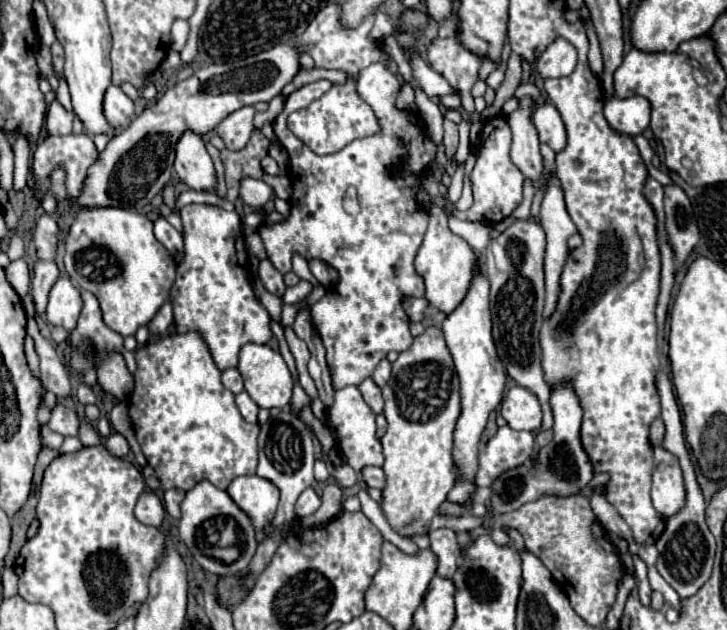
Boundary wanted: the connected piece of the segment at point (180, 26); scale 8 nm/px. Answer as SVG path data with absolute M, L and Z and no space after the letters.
M178 19L178 21L172 25L170 39L172 39L172 45L184 45L186 39L188 39L188 21Z

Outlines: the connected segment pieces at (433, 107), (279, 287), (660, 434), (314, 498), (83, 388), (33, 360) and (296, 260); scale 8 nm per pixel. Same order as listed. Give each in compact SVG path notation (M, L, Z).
M416 87L416 99L414 99L414 103L420 109L420 115L422 115L422 121L426 125L428 135L432 137L434 143L440 143L442 141L442 119L444 119L442 111L440 111L440 105L436 101L428 99L426 93L420 87Z
M264 259L264 261L260 263L258 275L260 275L260 281L264 283L264 287L266 287L270 293L282 297L282 293L286 291L286 285L284 285L284 281L282 281L282 273L272 265L272 261Z
M658 417L658 419L652 423L652 427L650 427L650 443L652 443L654 447L660 447L660 445L662 445L662 439L664 439L664 433L666 433L664 421Z
M308 487L306 491L302 491L302 495L296 501L296 507L294 507L296 509L296 517L312 515L318 507L320 507L320 497L312 487Z
M80 383L78 391L76 391L76 397L82 405L88 405L88 403L96 403L96 395L92 391L92 387L88 387L86 383Z
M26 337L26 357L28 357L28 365L30 365L32 373L34 373L34 377L38 377L38 375L40 375L38 355L36 355L36 351L34 351L34 341L32 341L32 337Z
M298 253L292 255L292 271L294 271L300 279L306 279L306 281L312 281L312 285L318 285L318 281L312 277L312 273L310 273L310 269L308 269L308 261L306 261L302 255L298 255Z

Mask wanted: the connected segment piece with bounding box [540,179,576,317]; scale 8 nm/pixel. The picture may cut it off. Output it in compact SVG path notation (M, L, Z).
M550 179L550 183L548 183L548 191L546 191L542 207L540 207L540 221L546 231L544 317L548 317L548 313L552 313L552 309L556 309L556 293L560 293L560 269L564 267L564 261L568 259L566 239L576 233L576 225L568 217L568 211L564 205L564 193L560 189L558 179Z

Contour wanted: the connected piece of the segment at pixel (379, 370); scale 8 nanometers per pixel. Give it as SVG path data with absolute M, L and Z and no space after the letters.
M382 359L382 361L378 363L378 367L376 367L374 375L372 375L372 379L374 379L374 383L376 383L378 387L384 387L384 385L386 385L386 381L388 381L388 377L390 377L390 369L392 369L392 365L390 365L388 359Z

